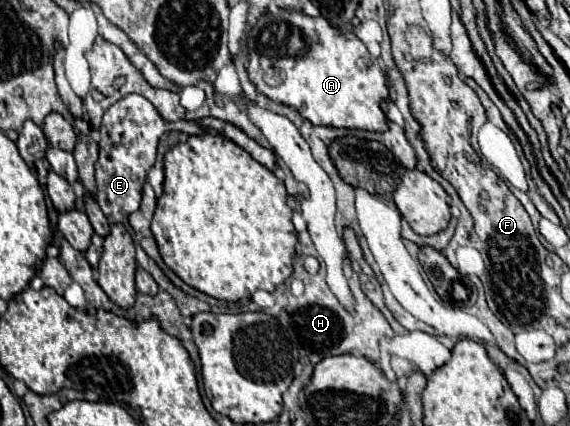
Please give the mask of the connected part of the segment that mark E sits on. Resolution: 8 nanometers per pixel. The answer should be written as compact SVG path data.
M127 95L115 105L111 105L101 123L101 141L99 141L99 161L95 163L95 179L97 179L97 205L105 213L111 225L123 223L129 213L137 211L141 203L141 187L147 181L147 171L155 163L157 141L163 133L171 129L191 131L189 135L197 135L197 123L181 121L181 123L165 123L153 105L143 95Z

